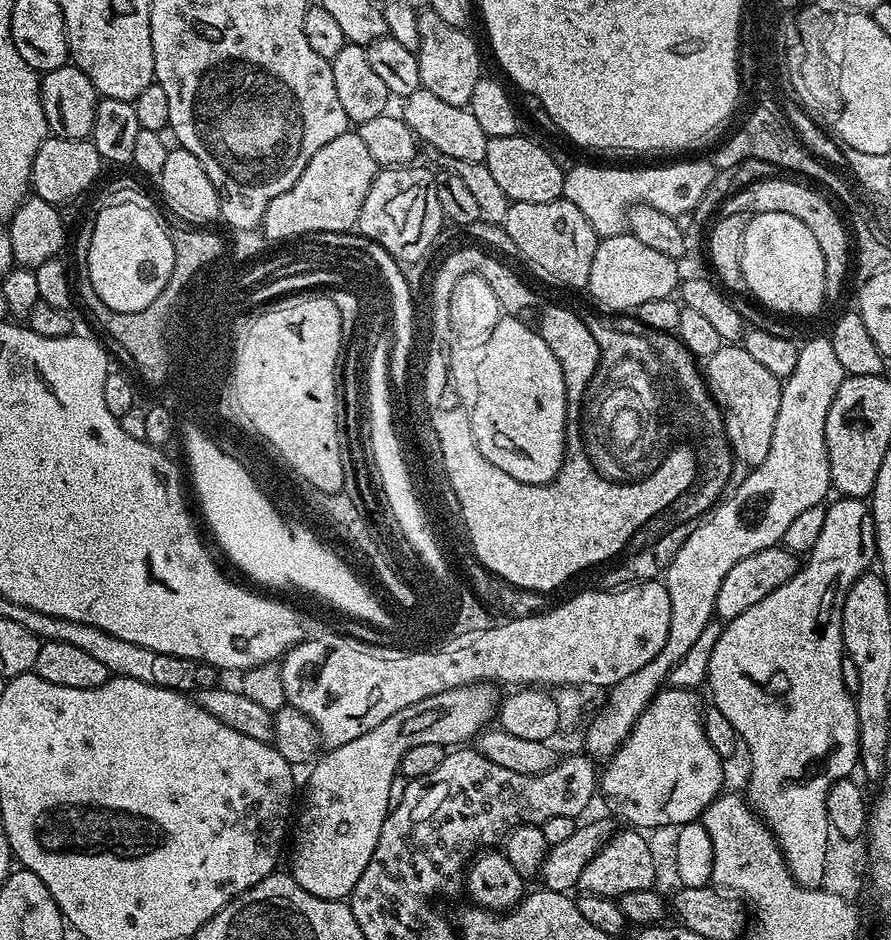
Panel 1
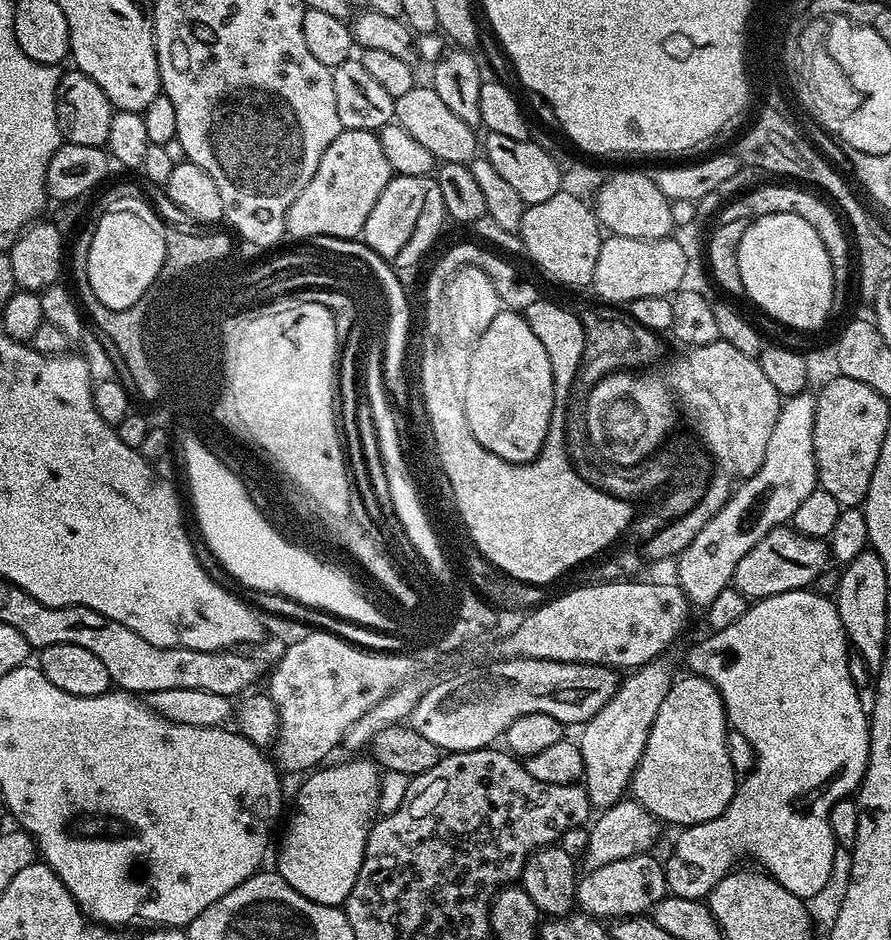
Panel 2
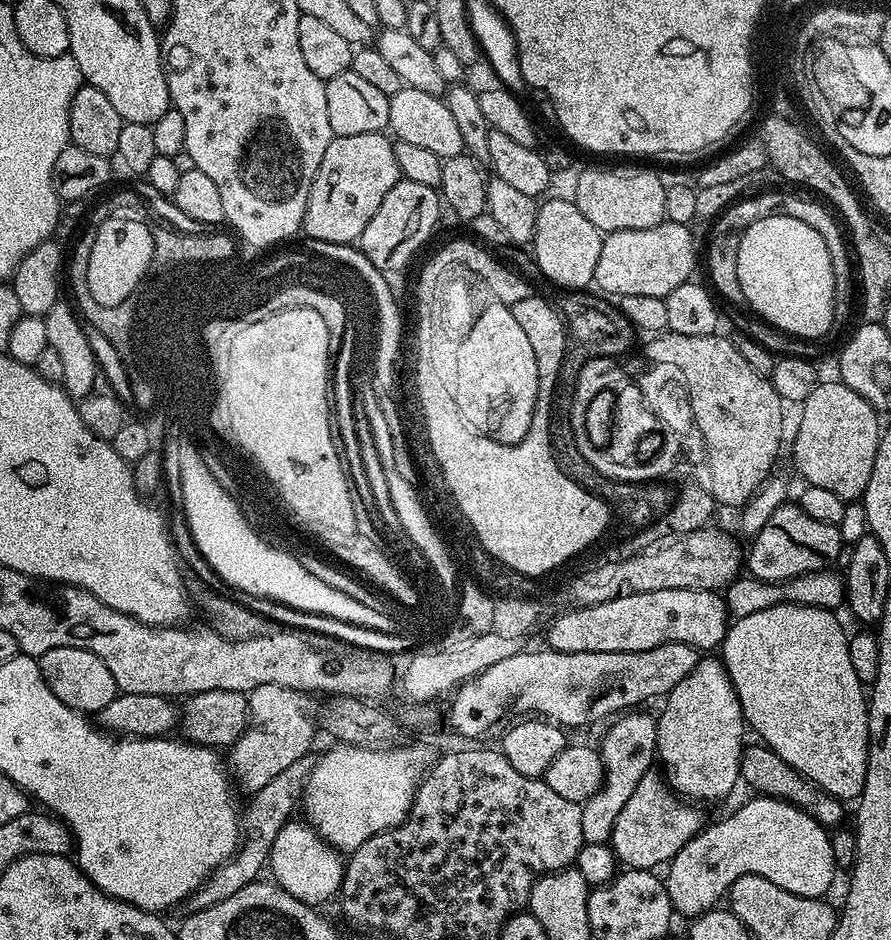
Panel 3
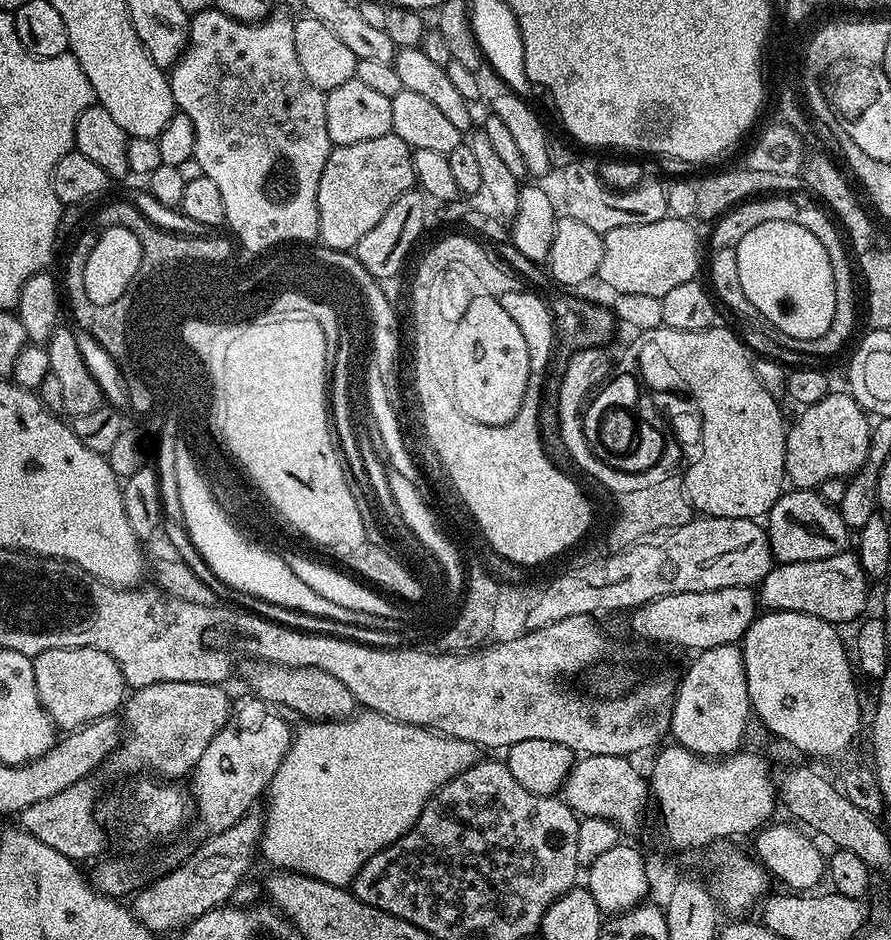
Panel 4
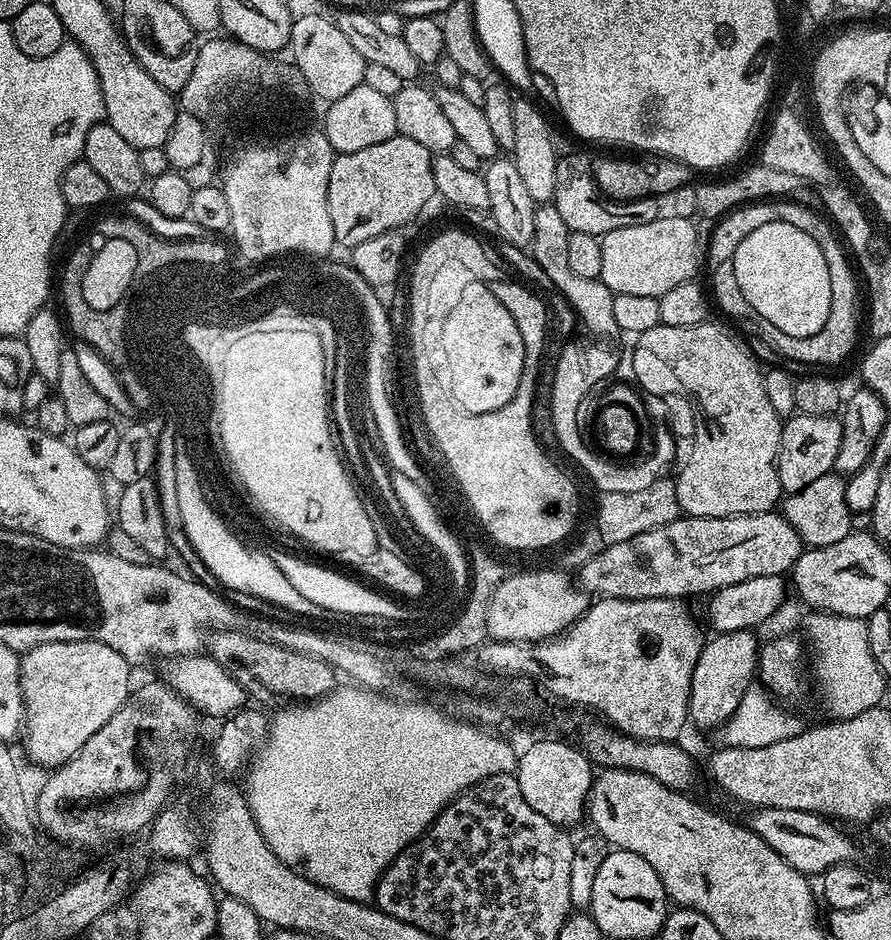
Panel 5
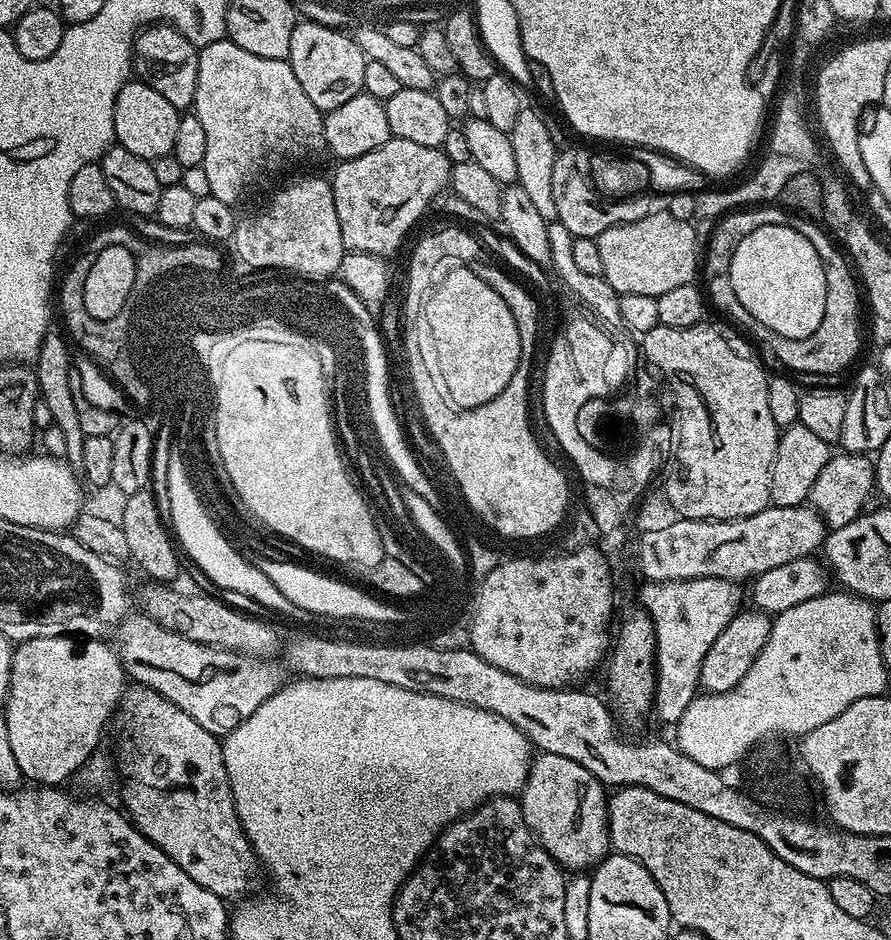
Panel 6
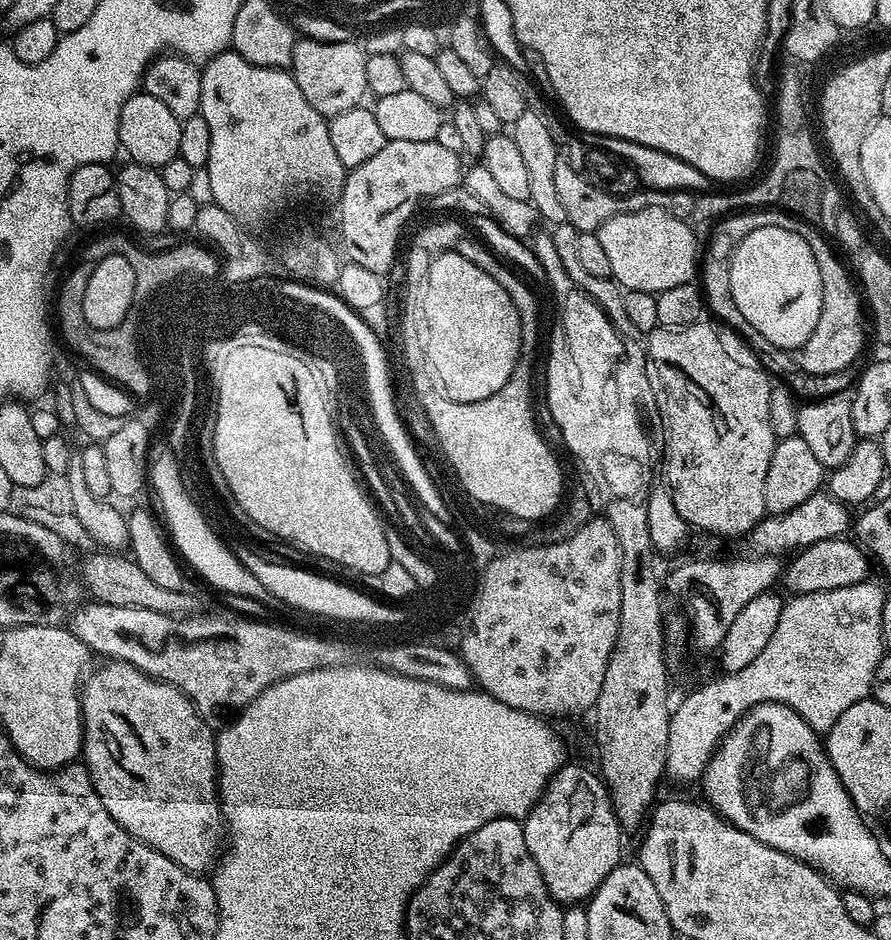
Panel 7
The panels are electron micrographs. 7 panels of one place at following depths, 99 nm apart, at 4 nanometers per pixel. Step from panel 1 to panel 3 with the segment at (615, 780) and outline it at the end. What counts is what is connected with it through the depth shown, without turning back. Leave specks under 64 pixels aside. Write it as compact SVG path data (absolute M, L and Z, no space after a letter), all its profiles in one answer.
M702 658L692 666L690 671L683 673L667 696L663 697L664 709L658 712L656 721L655 755L664 763L663 771L673 792L689 802L700 800L720 800L735 790L741 783L740 755L746 747L744 732L746 721L742 714L742 706L738 702L738 694L730 682L728 672L719 659Z

